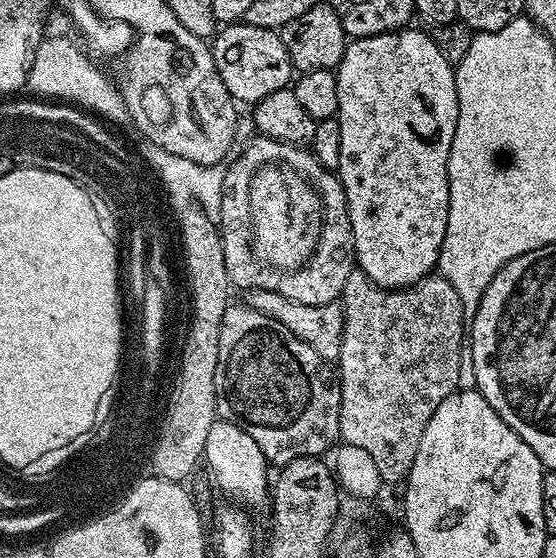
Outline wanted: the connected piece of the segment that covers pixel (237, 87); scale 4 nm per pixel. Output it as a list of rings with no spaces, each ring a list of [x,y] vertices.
[[[244,22],[226,24],[212,37],[211,47],[223,86],[227,86],[234,101],[242,105],[252,106],[294,79],[295,69],[287,54],[287,46],[283,46],[280,35],[272,28]]]

